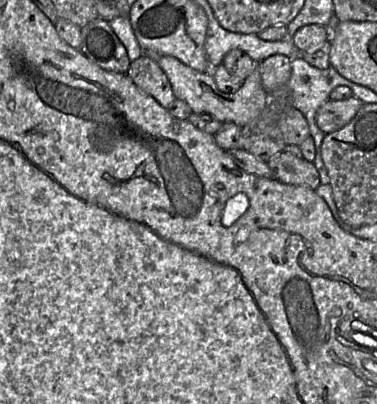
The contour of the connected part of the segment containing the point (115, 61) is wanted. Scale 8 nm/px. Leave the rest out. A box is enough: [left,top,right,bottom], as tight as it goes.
[79,18,130,73]

